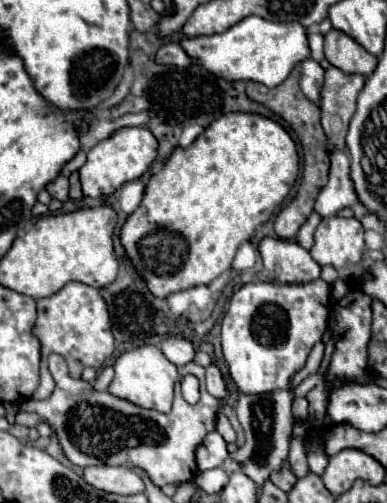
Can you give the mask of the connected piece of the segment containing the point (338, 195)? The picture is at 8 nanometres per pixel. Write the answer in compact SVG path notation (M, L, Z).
M327 142L327 150L331 154L329 182L315 200L315 212L323 218L333 216L341 208L357 208L359 206L359 198L355 198L355 186L351 182L349 158L345 154L341 154L339 150L335 150L329 142Z

